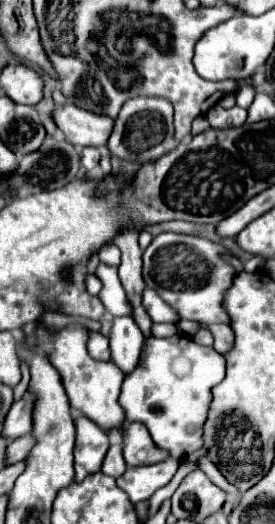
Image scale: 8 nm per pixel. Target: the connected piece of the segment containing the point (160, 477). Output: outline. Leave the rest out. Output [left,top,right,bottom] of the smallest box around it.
[116,457,178,503]

